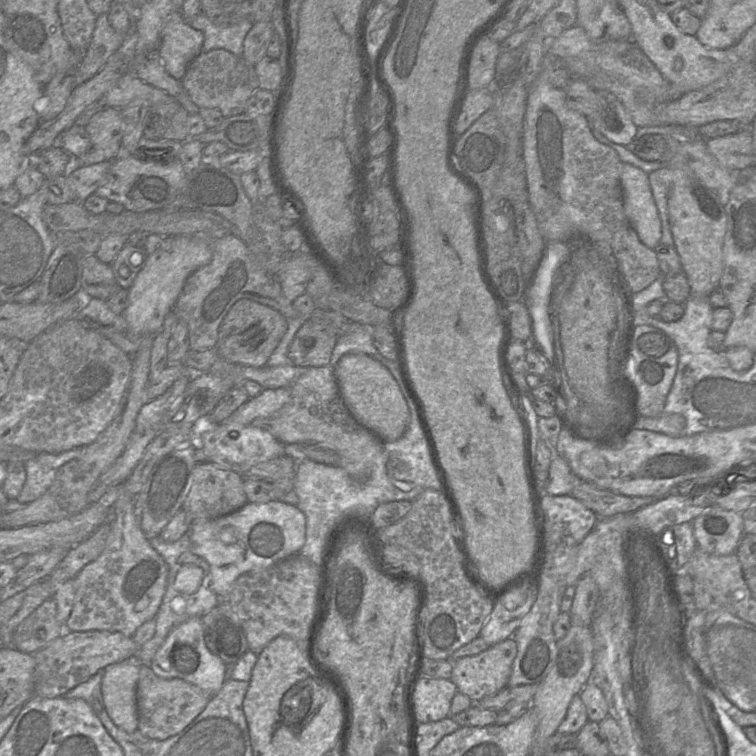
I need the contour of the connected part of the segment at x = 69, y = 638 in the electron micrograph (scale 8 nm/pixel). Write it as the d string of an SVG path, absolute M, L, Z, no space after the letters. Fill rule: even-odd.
M66 632L33 654L36 663L34 695L45 698L62 697L98 671L134 656L139 649L140 646L134 641L133 636L126 636L120 632Z

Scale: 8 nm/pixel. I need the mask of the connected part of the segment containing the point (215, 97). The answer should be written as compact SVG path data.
M223 49L201 52L189 64L180 82L194 104L218 109L225 118L244 113L248 99L260 89L254 65Z

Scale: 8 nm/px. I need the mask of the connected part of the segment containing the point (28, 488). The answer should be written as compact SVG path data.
M85 446L58 453L39 453L24 464L26 480L17 501L33 502L46 493L55 481L58 470L75 458Z

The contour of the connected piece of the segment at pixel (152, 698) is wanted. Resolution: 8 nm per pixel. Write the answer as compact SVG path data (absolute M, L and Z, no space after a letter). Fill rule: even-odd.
M148 665L139 666L137 684L138 731L154 740L166 740L184 730L213 697L207 691L182 679L158 677Z

